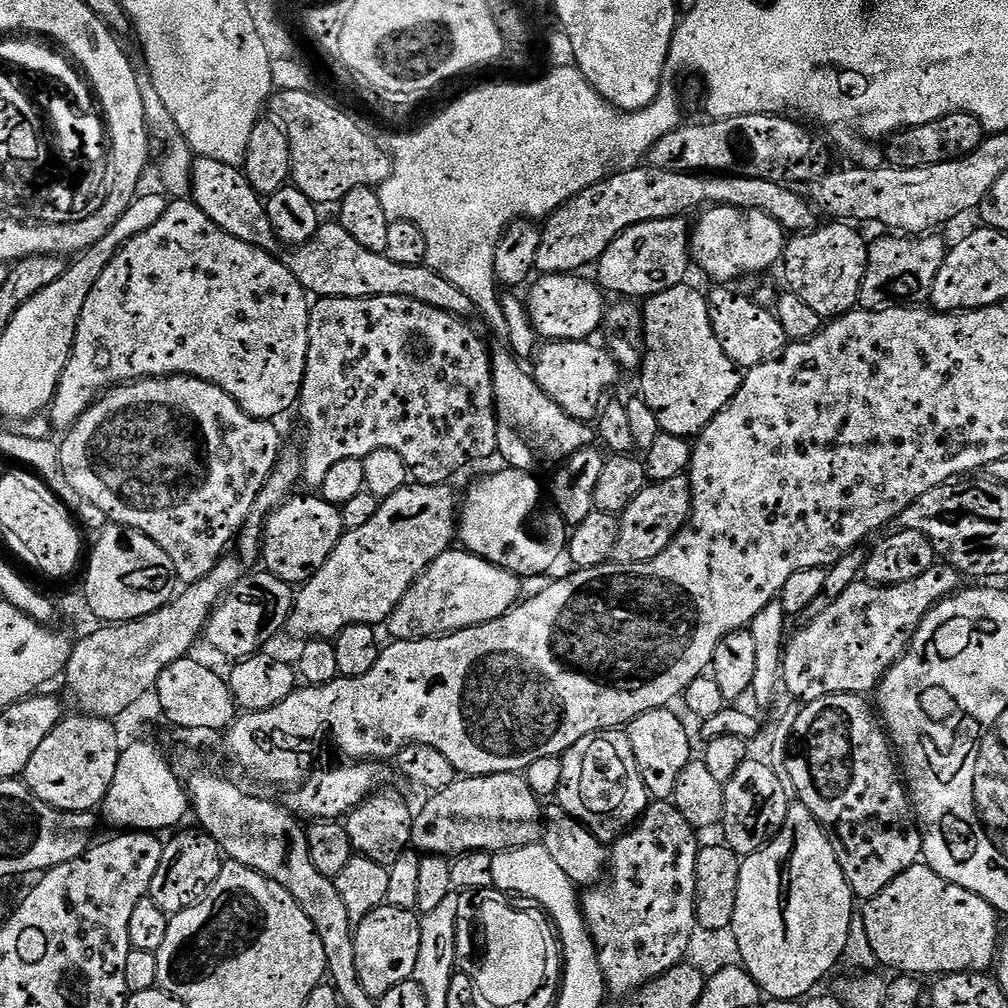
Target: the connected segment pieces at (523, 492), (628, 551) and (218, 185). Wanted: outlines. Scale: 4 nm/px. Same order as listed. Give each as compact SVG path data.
M507 466L501 467L501 472L492 472L489 476L484 476L472 489L469 490L465 496L462 496L462 507L458 512L458 540L467 551L473 552L475 556L481 556L484 560L488 560L494 566L502 566L506 570L513 572L515 576L527 578L527 576L540 576L543 572L548 572L560 560L560 555L563 557L566 552L566 545L569 542L569 529L561 518L560 513L556 511L555 507L549 506L546 503L546 492L540 489L540 484L535 475L531 472L519 472L517 468L509 468Z
M687 475L676 476L665 481L649 483L630 502L619 517L620 529L614 543L611 563L641 564L658 558L666 546L684 529L688 515L692 513L692 481Z
M196 156L192 166L191 199L214 221L219 228L226 230L234 238L242 238L250 246L264 252L279 253L282 248L267 216L265 201L250 186L243 171L237 165L214 162L214 158Z

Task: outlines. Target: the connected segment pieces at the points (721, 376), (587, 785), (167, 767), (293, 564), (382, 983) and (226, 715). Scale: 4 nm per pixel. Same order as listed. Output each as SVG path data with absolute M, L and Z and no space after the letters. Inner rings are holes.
M680 283L645 299L644 363L639 369L639 395L654 410L661 433L695 438L736 396L741 369L726 358L714 334L705 293Z
M605 730L570 746L562 757L562 782L555 799L600 841L619 840L639 821L650 803L627 735L620 730Z
M141 738L134 746L121 751L118 770L114 770L114 782L110 782L110 790L106 794L102 805L102 820L113 824L116 830L131 830L134 832L163 833L163 828L175 829L184 815L189 815L190 801L188 789L183 779L178 775L175 767L164 757L164 752L156 744L151 744L148 738Z
M293 494L264 521L263 567L274 574L274 578L282 578L282 582L303 586L307 580L314 578L314 574L318 574L318 570L322 570L322 566L326 566L330 554L334 554L345 531L343 514L337 505L326 502L319 494Z
M385 906L375 908L363 922L355 925L358 978L366 994L382 997L394 990L398 982L415 977L420 949L420 921L421 917L415 911Z
M185 658L166 666L158 678L155 690L162 702L163 719L180 728L193 728L196 732L223 733L231 728L238 715L234 694L223 675L219 676L210 665L192 659Z

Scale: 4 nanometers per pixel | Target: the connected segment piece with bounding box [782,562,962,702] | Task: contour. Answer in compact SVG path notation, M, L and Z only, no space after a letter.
M937 562L926 570L926 574L918 574L918 578L910 578L910 582L901 584L870 584L857 582L849 586L846 594L842 594L826 610L809 624L803 625L796 637L787 641L783 650L782 684L794 699L799 702L817 700L832 696L834 693L854 693L860 695L861 688L868 694L875 693L880 681L894 665L904 657L908 643L914 638L918 626L926 618L926 614L936 604L941 604L948 596L961 591L962 573L954 566Z

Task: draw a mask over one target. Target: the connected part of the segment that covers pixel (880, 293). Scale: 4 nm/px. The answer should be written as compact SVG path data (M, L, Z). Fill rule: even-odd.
M884 234L881 240L872 240L868 246L866 278L862 282L859 307L875 310L889 306L920 306L929 299L934 287L934 278L941 269L946 253L946 244L940 234Z

